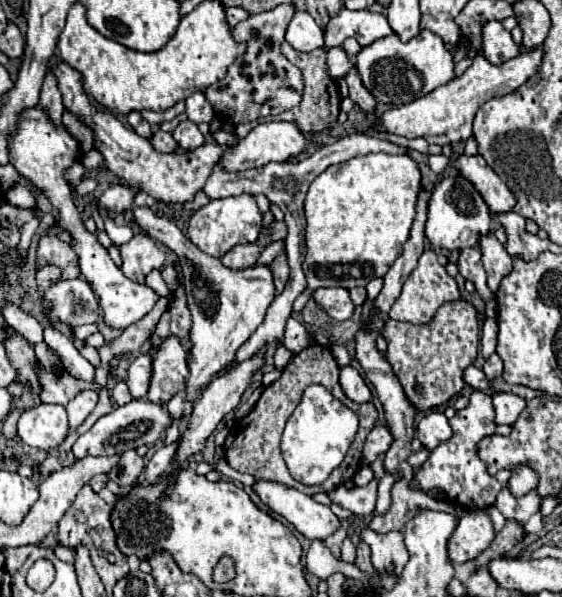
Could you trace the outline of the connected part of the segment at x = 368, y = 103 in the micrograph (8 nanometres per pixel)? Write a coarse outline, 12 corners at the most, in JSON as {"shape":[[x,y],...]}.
{"shape":[[356,67],[346,73],[350,99],[362,113],[374,113],[376,99],[364,89]]}

